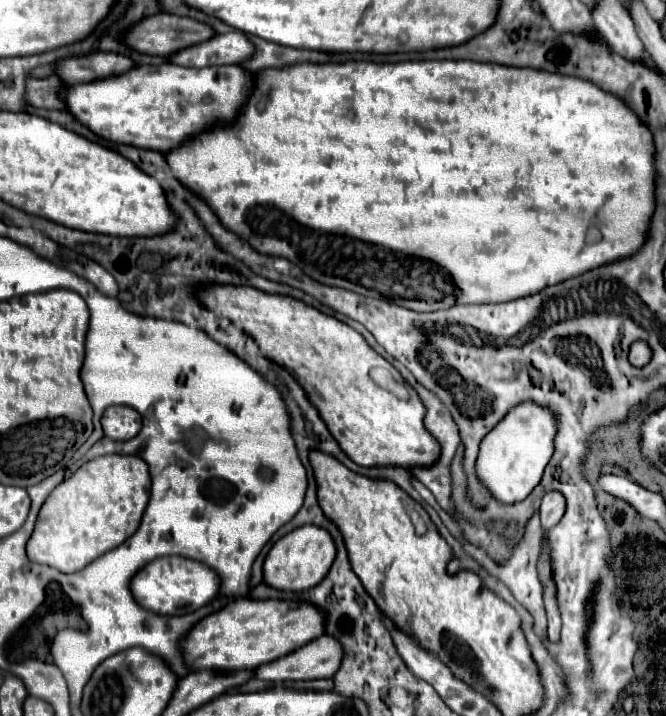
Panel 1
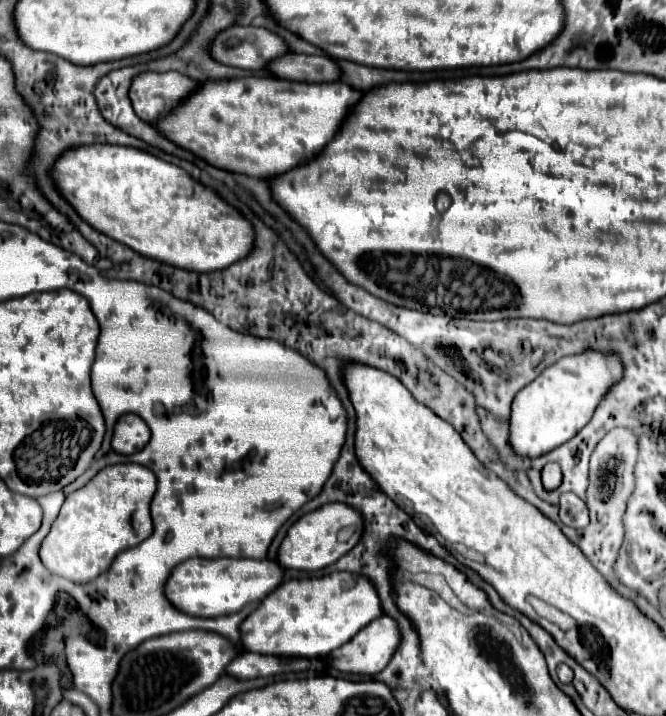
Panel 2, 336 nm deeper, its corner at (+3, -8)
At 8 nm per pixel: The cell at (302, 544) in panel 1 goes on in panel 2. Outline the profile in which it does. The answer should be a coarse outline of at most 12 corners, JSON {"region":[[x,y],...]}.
{"region":[[340,501],[302,515],[278,551],[286,569],[322,569],[360,541],[364,519]]}

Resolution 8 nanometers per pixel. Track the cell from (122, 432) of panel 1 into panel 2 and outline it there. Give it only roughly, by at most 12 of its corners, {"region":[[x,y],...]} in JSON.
{"region":[[136,413],[116,421],[112,449],[122,455],[140,451],[150,429]]}

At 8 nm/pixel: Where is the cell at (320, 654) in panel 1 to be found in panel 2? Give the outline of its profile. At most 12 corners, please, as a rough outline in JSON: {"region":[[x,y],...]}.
{"region":[[382,615],[326,657],[328,667],[376,675],[400,645]]}

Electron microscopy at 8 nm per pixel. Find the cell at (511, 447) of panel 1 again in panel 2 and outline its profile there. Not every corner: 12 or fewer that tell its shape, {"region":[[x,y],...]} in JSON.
{"region":[[596,349],[546,367],[512,403],[510,441],[572,439],[624,373]]}

